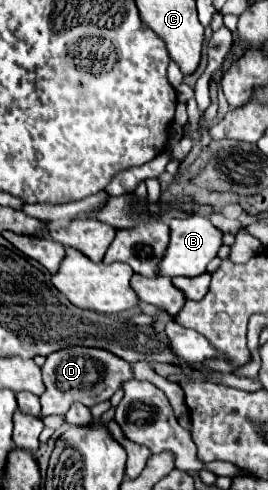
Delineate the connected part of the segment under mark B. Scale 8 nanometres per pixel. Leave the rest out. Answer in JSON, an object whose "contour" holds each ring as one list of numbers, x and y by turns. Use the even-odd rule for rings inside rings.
{"contour":[[192,214,188,218,172,218,168,222,170,226,170,246,166,250,166,256,158,268,160,276,198,276,206,270,206,266,218,256,218,250,222,246,222,230,218,230,208,218,200,214]]}

